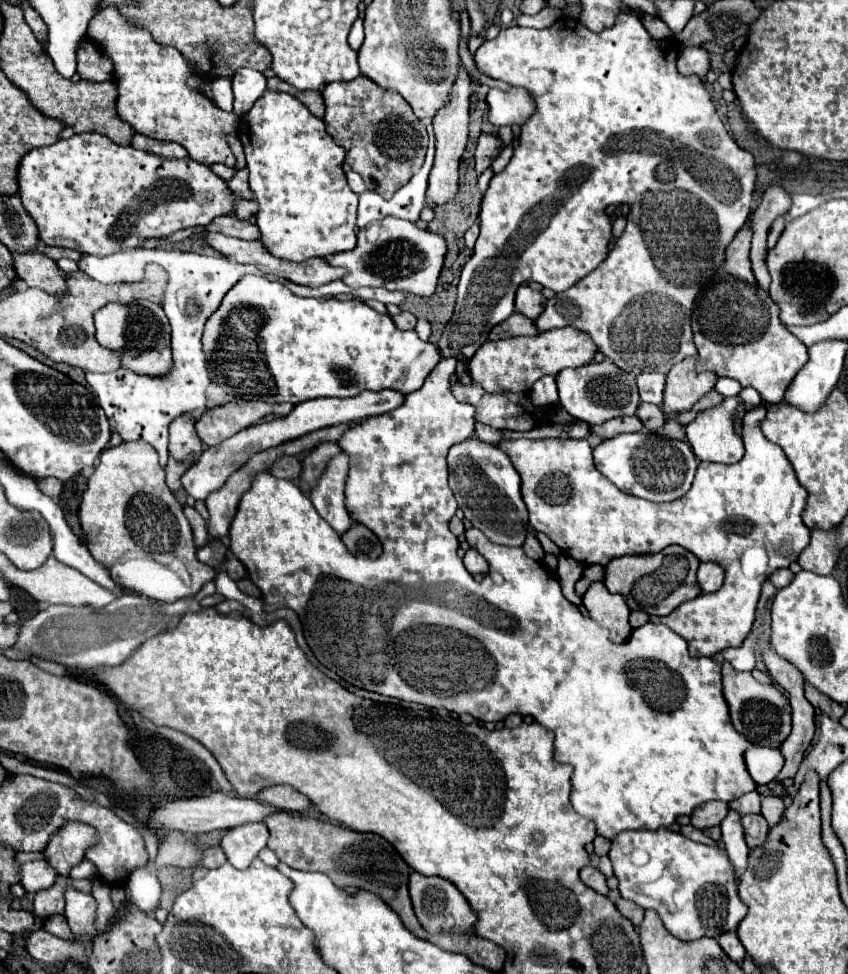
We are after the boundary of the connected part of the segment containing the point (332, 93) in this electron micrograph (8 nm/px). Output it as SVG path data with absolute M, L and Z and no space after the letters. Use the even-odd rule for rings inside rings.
M358 75L352 81L328 83L322 89L322 97L326 105L326 131L346 149L346 163L362 175L370 191L390 199L422 167L428 147L426 127L400 93L378 87L366 75Z

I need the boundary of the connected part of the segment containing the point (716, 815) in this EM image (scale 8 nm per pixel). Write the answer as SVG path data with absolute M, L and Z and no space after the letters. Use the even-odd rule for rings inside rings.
M708 801L700 807L696 807L690 815L690 823L696 827L696 829L708 829L708 827L714 827L714 825L720 825L722 819L726 817L728 813L728 805L722 803L722 801Z

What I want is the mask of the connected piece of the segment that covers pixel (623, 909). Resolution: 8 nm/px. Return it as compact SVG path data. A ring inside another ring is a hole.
M618 897L618 899L614 901L614 905L616 905L616 909L618 909L626 919L630 919L630 921L632 921L632 925L634 925L634 927L638 927L638 925L642 923L642 919L644 919L644 909L642 909L642 907L638 907L636 903L630 903L630 901L626 901L626 899Z

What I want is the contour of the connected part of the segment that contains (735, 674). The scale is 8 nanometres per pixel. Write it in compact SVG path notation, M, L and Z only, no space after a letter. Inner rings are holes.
M730 663L722 665L724 697L730 707L732 725L738 733L746 735L754 745L780 747L790 735L790 703L788 697L776 685L764 685L756 681L748 671L736 671Z

